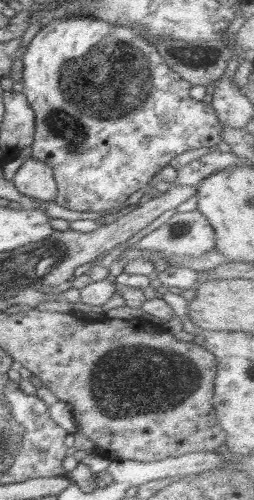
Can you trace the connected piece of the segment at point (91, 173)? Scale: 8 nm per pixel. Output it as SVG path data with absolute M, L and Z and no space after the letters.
M70 16L64 20L52 20L48 26L44 26L41 31L34 36L26 53L21 58L24 65L22 72L23 96L28 101L29 106L35 115L35 135L31 144L31 158L48 164L53 170L55 182L57 183L56 203L64 208L78 212L102 212L122 208L122 204L140 189L144 190L152 177L158 174L172 158L192 150L194 148L217 147L222 140L223 125L216 117L216 112L211 103L204 103L194 100L190 96L191 85L183 80L166 62L160 57L154 45L148 45L146 40L136 34L130 28L124 26L112 26L104 20L98 18L86 18L86 16Z

